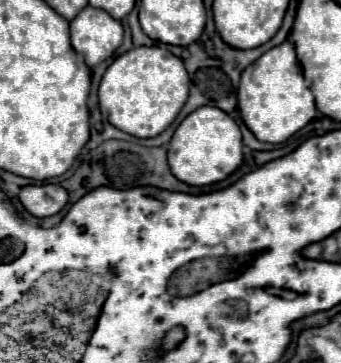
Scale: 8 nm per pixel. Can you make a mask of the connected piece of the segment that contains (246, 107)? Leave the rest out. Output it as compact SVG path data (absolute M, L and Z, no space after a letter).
M286 40L280 46L268 50L254 64L250 64L246 72L242 72L242 80L237 90L237 102L238 112L244 124L250 128L250 132L258 140L270 144L286 142L292 134L296 134L316 116L314 96L308 84L304 82L292 42Z

